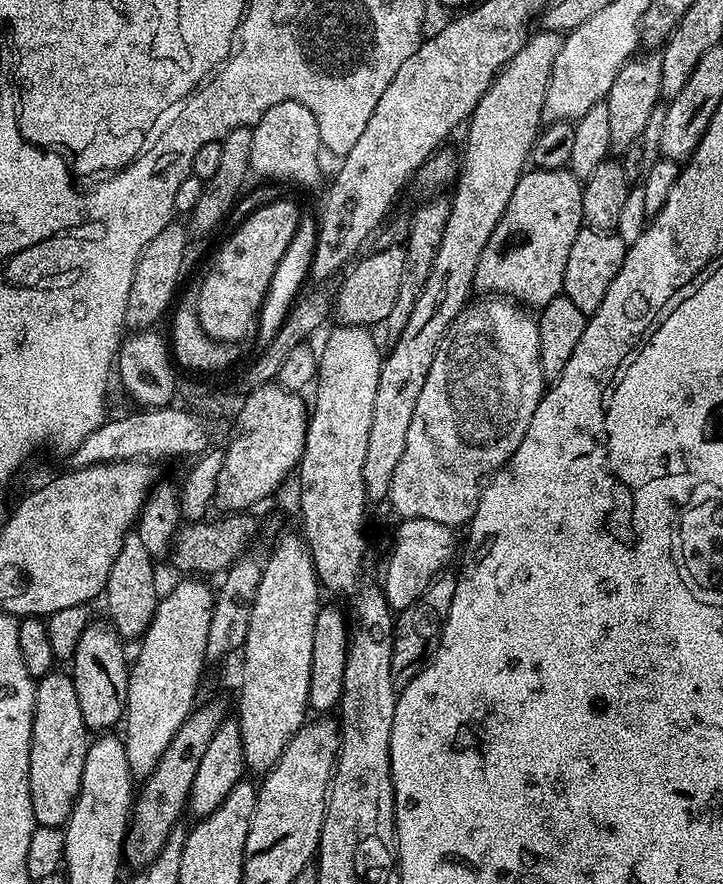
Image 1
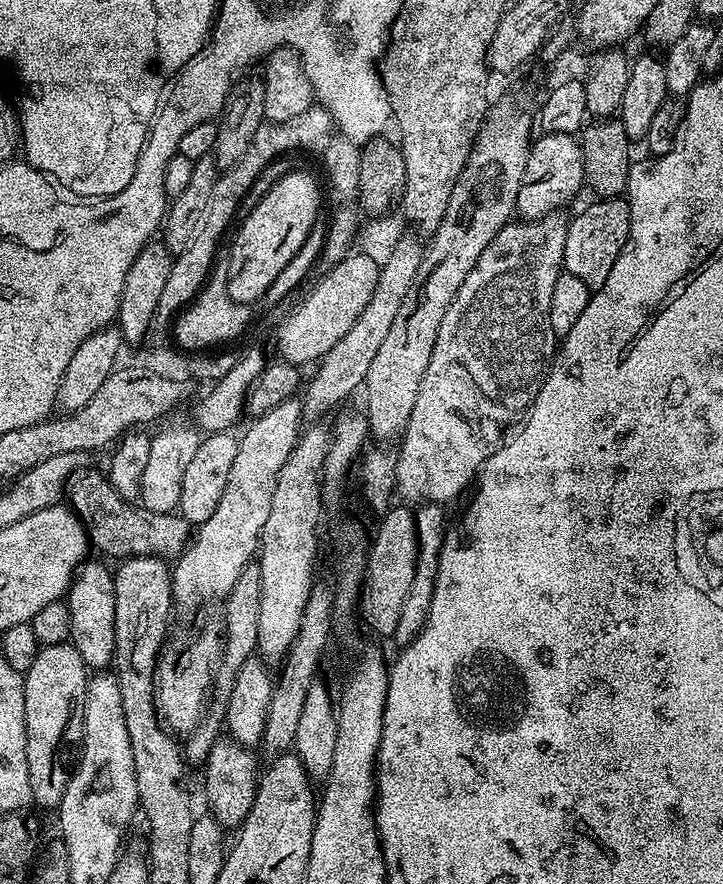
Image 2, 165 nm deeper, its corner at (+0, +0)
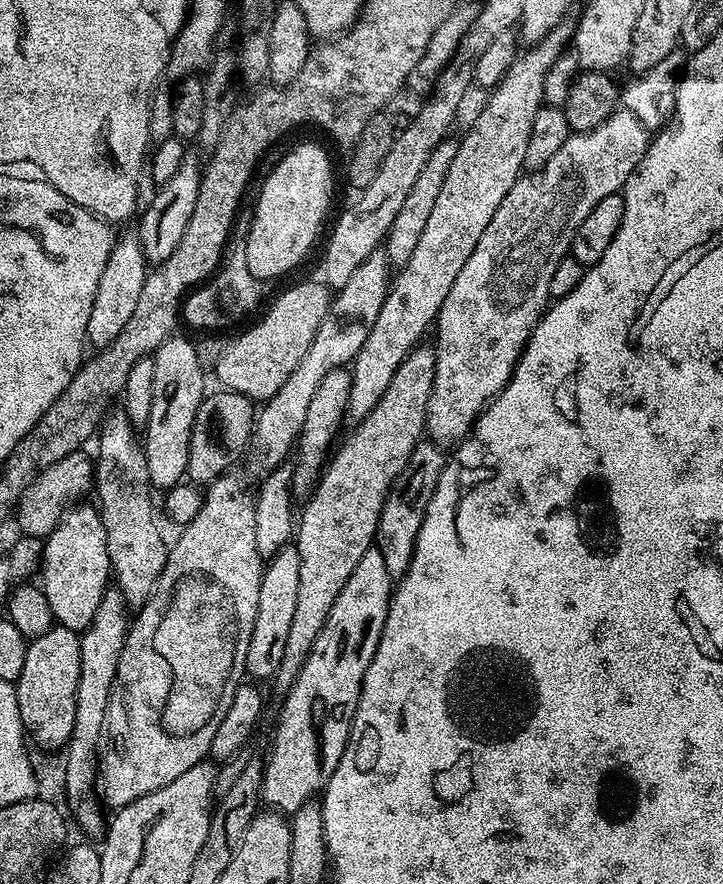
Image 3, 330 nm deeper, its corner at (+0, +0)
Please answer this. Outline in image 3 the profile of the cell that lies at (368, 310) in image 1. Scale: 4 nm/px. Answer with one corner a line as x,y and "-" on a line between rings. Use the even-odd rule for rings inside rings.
319,279
308,280
305,284
296,284
288,288
268,308
268,313
253,328
248,328
220,357
216,360
216,376
223,387
230,392
240,392
253,402
263,402
274,394
278,394
278,386
294,374
294,366
306,358
306,350
310,350
310,342
314,342
314,334
318,334
318,326
322,326
322,318
326,318
328,308
332,304
333,293
328,285

